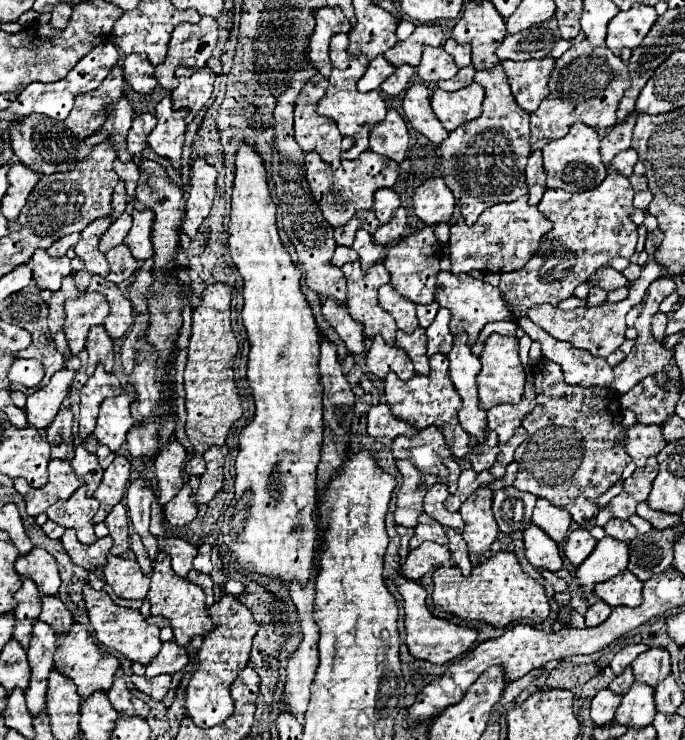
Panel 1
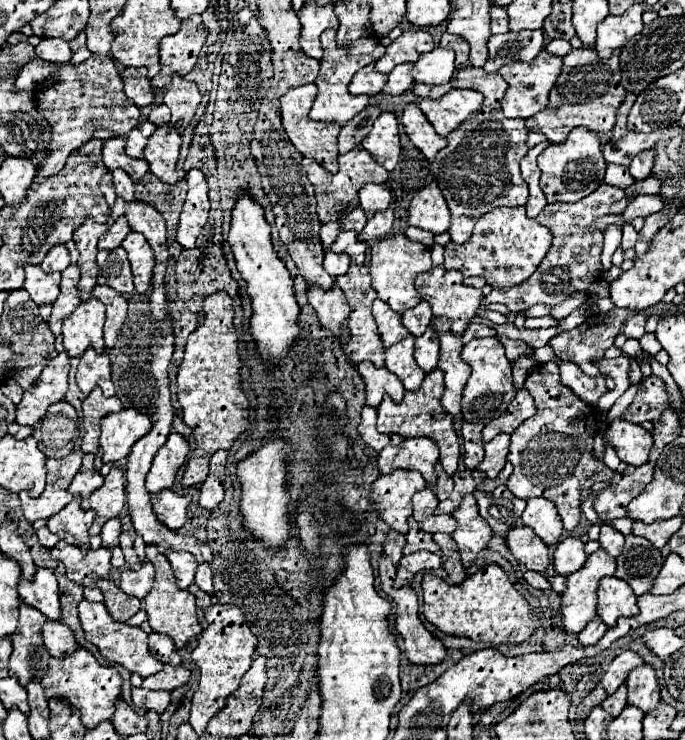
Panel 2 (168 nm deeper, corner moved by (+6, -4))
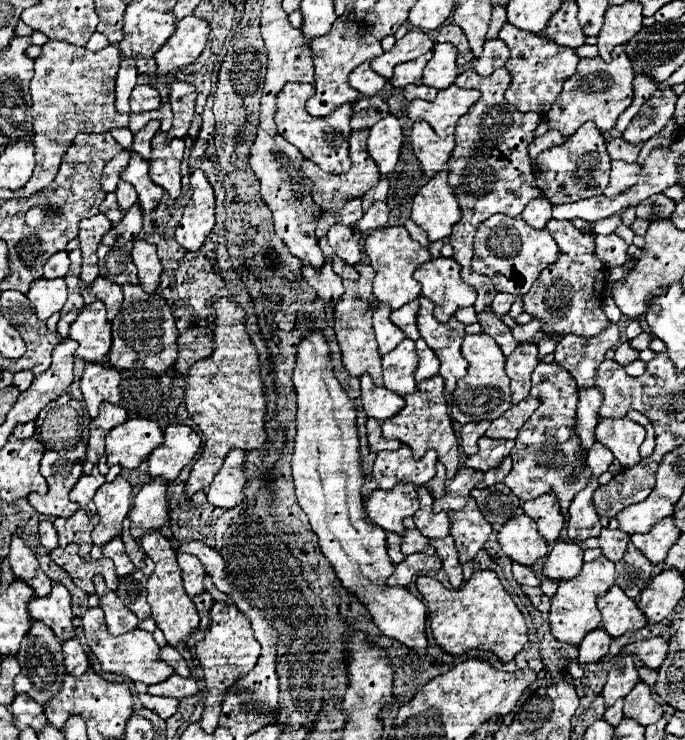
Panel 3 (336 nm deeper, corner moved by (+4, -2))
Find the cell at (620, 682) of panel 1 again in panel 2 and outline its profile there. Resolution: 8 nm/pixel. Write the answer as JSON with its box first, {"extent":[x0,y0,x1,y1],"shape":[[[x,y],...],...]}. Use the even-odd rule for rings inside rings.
{"extent":[601,683,627,717],"shape":[[[623,683],[613,695],[607,695],[605,701],[601,703],[601,707],[603,707],[609,715],[613,715],[613,717],[617,717],[617,715],[623,711],[625,705],[627,705],[627,687],[625,687],[625,683]]]}

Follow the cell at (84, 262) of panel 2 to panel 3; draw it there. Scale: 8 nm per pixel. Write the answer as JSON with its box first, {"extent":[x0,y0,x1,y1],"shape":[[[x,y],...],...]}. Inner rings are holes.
{"extent":[79,213,111,283],"shape":[[[103,213],[83,219],[79,225],[79,239],[81,239],[81,251],[83,251],[83,265],[81,265],[79,277],[85,283],[95,281],[95,277],[99,275],[97,247],[109,229],[111,229],[111,221]]]}

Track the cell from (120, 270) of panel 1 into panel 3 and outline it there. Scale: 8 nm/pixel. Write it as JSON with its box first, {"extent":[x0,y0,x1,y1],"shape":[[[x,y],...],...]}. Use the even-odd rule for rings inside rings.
{"extent":[97,243,137,285],"shape":[[[101,243],[97,249],[101,277],[117,285],[125,285],[125,283],[137,285],[137,269],[131,261],[131,249],[133,243],[123,243],[119,247],[109,247]]]}

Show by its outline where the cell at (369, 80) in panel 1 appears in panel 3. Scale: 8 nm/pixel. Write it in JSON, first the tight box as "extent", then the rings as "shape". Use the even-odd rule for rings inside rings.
{"extent":[349,63,387,97],"shape":[[[363,63],[355,71],[351,71],[349,83],[351,83],[353,89],[357,89],[359,93],[363,93],[365,97],[373,97],[375,93],[379,93],[383,89],[383,85],[387,83],[387,79],[381,77],[381,75],[377,75],[375,71],[371,71],[369,63]]]}

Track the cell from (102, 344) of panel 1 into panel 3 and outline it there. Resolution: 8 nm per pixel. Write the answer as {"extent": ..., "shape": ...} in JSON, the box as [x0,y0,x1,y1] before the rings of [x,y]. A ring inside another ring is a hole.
{"extent":[81,363,121,419],"shape":[[[87,363],[85,373],[81,379],[81,391],[85,397],[87,413],[93,419],[99,413],[101,403],[113,403],[119,405],[121,393],[119,393],[119,373],[117,369],[109,365],[99,365],[99,363]]]}

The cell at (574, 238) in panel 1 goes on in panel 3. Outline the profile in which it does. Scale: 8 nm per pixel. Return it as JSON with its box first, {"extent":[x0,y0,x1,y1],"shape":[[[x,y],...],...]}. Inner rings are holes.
{"extent":[523,219,607,337],"shape":[[[551,219],[545,227],[559,245],[559,261],[549,265],[531,291],[523,295],[523,309],[533,319],[541,321],[541,333],[553,335],[579,335],[595,337],[601,329],[607,329],[607,315],[601,309],[605,297],[605,267],[595,257],[595,235],[583,235],[571,225],[571,221]]]}

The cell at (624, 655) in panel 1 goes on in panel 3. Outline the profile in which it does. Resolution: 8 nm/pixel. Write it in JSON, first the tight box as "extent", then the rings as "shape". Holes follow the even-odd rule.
{"extent":[601,655,639,707],"shape":[[[629,655],[615,657],[609,677],[607,677],[607,683],[601,693],[605,699],[605,705],[611,707],[617,699],[623,699],[637,683],[639,683],[639,673],[633,665],[633,659]]]}

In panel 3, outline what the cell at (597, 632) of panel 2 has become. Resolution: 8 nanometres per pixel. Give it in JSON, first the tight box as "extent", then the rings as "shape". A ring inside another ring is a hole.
{"extent":[579,629,611,665],"shape":[[[595,629],[595,631],[587,633],[583,643],[579,645],[579,661],[583,665],[601,661],[607,655],[609,645],[611,645],[611,637],[603,629]]]}

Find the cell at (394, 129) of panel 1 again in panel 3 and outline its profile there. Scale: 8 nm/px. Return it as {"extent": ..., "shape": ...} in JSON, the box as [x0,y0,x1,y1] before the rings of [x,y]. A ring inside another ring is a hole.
{"extent":[369,115,403,175],"shape":[[[395,115],[383,117],[379,123],[371,127],[369,133],[369,155],[377,163],[381,175],[387,175],[389,171],[395,169],[395,163],[399,159],[399,151],[403,145],[403,131]]]}

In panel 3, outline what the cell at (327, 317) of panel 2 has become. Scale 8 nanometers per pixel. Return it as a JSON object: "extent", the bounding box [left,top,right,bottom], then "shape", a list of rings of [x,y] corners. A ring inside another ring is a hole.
{"extent":[301,257,343,305],"shape":[[[331,257],[325,259],[321,269],[313,269],[311,265],[301,267],[303,279],[317,291],[317,295],[327,301],[329,305],[335,305],[343,293],[343,279],[333,273],[331,269]]]}

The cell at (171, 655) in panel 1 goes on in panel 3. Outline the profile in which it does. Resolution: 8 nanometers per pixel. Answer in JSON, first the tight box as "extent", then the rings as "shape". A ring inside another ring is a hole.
{"extent":[149,673,199,699],"shape":[[[177,673],[171,675],[167,681],[163,683],[155,683],[149,685],[149,695],[159,695],[159,697],[175,697],[175,699],[185,699],[185,697],[193,697],[199,693],[199,687],[195,683],[193,677],[179,677]]]}

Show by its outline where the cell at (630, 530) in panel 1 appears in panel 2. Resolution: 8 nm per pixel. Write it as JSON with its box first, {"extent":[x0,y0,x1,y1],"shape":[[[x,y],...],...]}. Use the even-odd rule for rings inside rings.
{"extent":[599,523,625,557],"shape":[[[603,523],[601,525],[601,535],[599,535],[599,543],[601,543],[601,547],[611,555],[611,557],[617,557],[619,553],[621,553],[621,549],[623,549],[623,543],[625,543],[625,537],[617,531],[617,529],[613,529],[611,525],[607,525],[607,523]]]}

